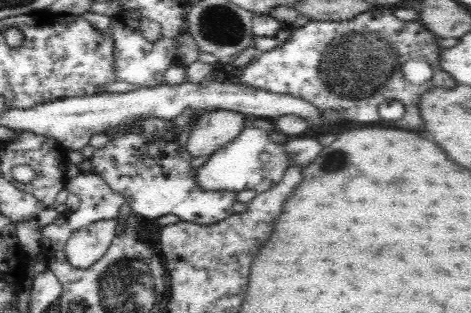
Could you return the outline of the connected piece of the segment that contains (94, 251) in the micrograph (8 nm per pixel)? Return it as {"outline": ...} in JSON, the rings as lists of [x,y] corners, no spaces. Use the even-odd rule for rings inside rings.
{"outline":[[[102,222],[78,229],[64,246],[68,262],[77,269],[91,267],[103,257],[104,251],[115,237],[114,227]]]}

